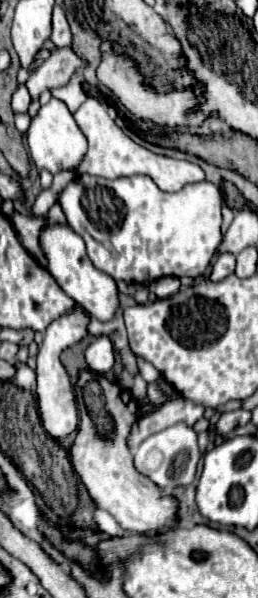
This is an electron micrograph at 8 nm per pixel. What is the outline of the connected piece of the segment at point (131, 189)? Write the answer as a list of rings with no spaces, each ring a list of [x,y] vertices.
[[[81,174],[79,182],[71,182],[61,198],[59,204],[67,216],[69,226],[77,232],[83,242],[87,244],[87,254],[93,266],[113,280],[125,282],[139,282],[151,284],[161,276],[201,276],[211,264],[215,248],[221,244],[221,192],[211,182],[195,182],[183,186],[179,192],[163,192],[149,176],[129,176],[129,178],[97,178],[89,174]]]

